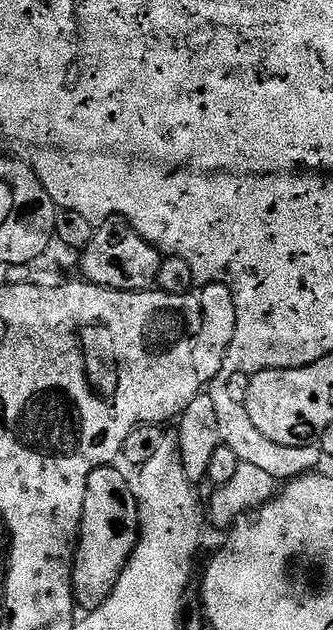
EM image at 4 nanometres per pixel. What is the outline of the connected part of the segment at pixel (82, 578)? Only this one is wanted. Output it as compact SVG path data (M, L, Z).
M105 467L102 469L96 469L90 475L90 479L86 483L86 503L82 507L82 519L80 520L80 535L76 542L76 556L72 563L72 596L76 598L77 606L84 611L91 611L102 607L102 603L106 603L106 599L110 599L110 595L114 591L114 587L125 576L124 568L128 565L128 560L132 557L132 552L136 549L136 540L140 537L140 524L142 524L142 518L140 516L140 507L136 500L136 495L133 486L128 486L128 481L119 473L118 470L112 469L113 467Z

